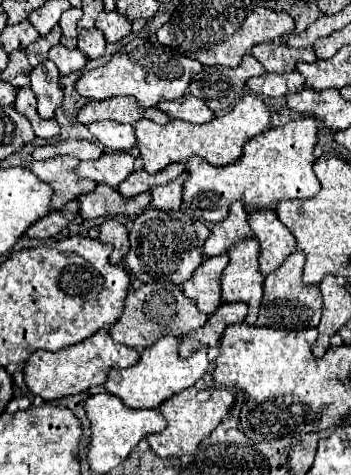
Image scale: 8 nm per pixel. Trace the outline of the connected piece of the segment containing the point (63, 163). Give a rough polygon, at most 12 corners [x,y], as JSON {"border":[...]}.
{"border":[[72,156],[34,162],[30,170],[50,184],[52,210],[60,210],[96,184],[74,174]]}

